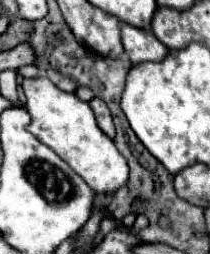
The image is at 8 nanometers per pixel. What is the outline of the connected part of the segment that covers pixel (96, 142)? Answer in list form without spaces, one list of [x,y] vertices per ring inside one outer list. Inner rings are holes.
[[[37,77],[37,79],[23,79],[23,91],[25,91],[25,109],[31,115],[31,125],[29,131],[49,149],[53,149],[97,195],[113,195],[117,189],[121,189],[121,185],[125,185],[125,181],[129,181],[129,167],[125,157],[117,151],[115,143],[97,127],[97,121],[93,117],[93,111],[89,107],[89,103],[79,101],[73,93],[65,93],[61,89],[57,89],[47,77]]]

